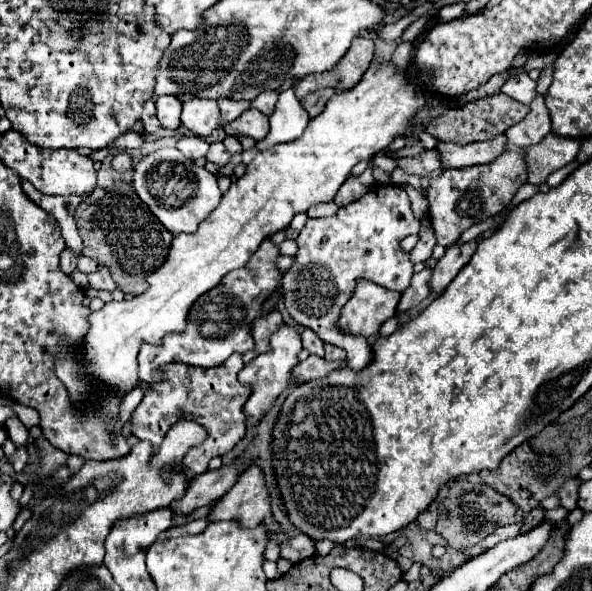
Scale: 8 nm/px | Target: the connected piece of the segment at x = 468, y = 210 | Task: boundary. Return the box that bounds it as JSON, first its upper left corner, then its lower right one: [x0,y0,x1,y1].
[426,95,551,247]

